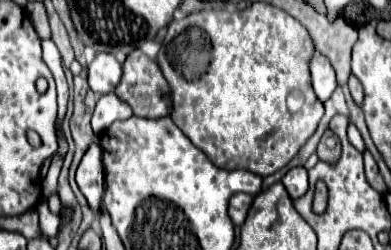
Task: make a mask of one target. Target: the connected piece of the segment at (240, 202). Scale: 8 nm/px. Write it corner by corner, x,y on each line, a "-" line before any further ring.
233,194
231,196
231,200
229,200
229,216
231,216
235,226
243,224
251,202
253,202
253,196
249,196
249,194

